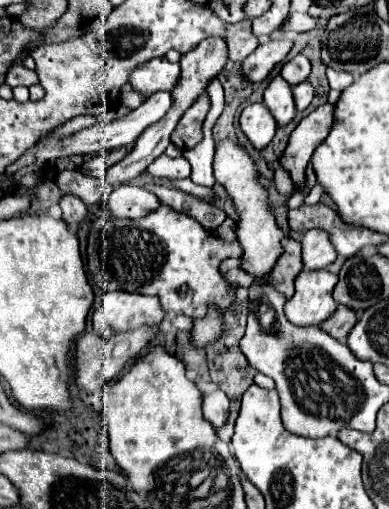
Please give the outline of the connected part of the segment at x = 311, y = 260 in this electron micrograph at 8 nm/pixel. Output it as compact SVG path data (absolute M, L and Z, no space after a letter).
M310 229L308 233L304 233L300 243L304 269L326 269L336 259L336 251L332 249L326 233Z

